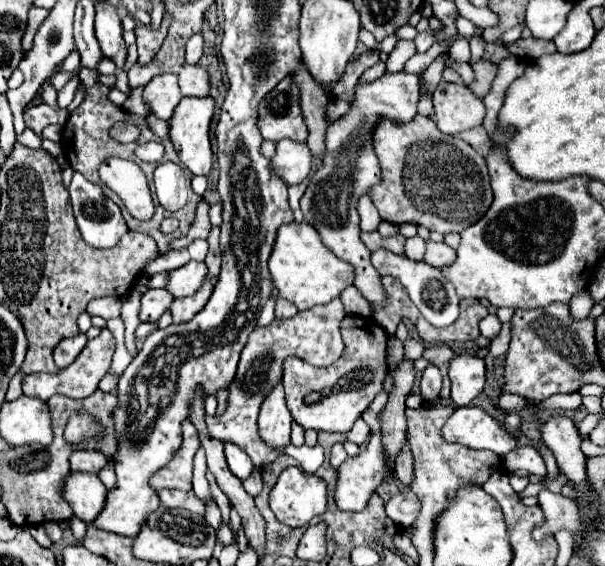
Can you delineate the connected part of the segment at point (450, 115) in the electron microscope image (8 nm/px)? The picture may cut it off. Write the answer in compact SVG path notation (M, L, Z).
M439 82L431 100L435 108L435 124L443 134L459 134L483 124L483 100L473 96L465 84Z

